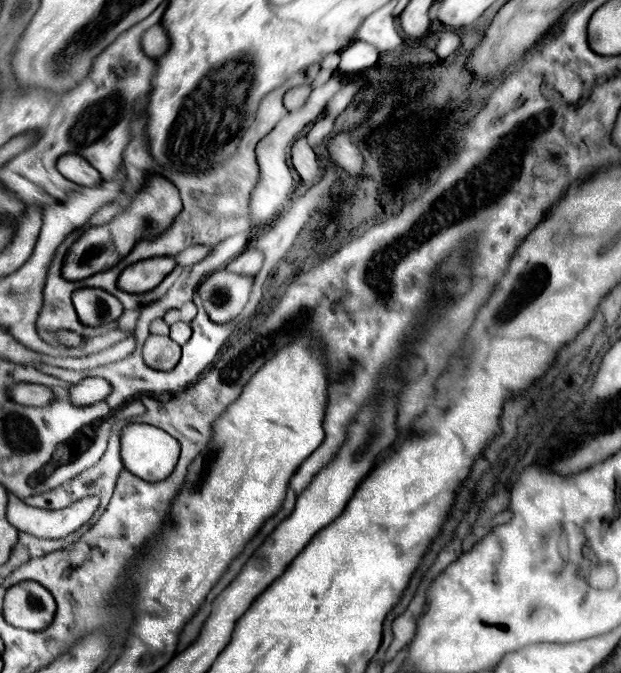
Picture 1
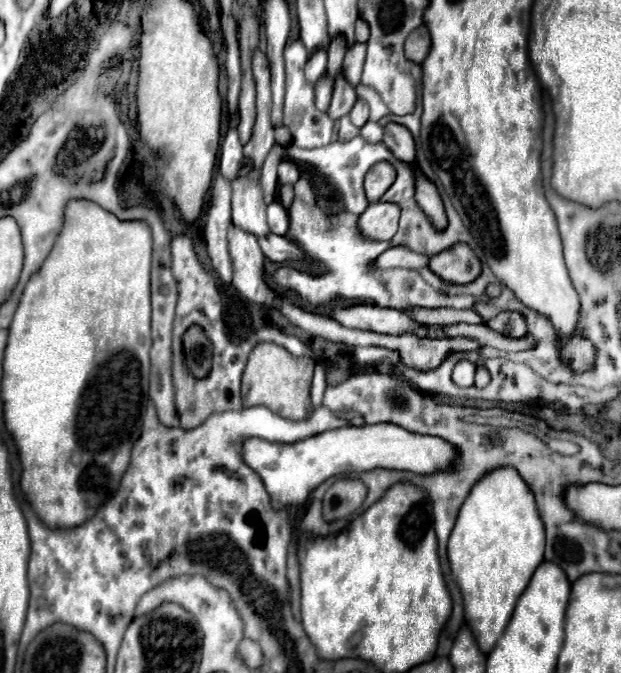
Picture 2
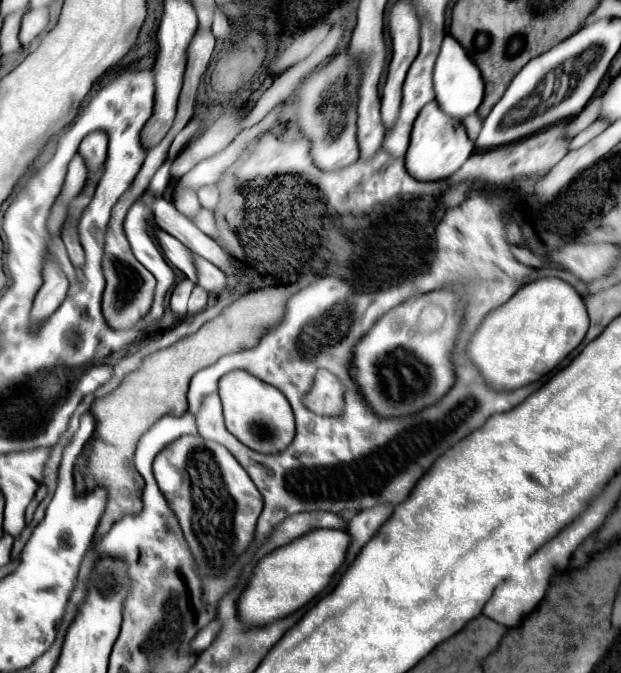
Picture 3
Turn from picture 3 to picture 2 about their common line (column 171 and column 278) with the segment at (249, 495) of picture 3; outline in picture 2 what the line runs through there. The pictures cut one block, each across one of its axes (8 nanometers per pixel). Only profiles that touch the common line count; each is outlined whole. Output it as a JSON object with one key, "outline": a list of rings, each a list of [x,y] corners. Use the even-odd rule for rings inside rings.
{"outline":[[[366,424],[366,426],[348,426],[348,428],[336,428],[336,430],[330,430],[330,432],[322,432],[322,434],[312,436],[312,438],[320,438],[320,440],[302,440],[302,442],[296,442],[296,444],[276,444],[276,442],[266,442],[266,440],[250,440],[250,442],[246,442],[246,446],[244,446],[244,460],[246,460],[246,464],[248,464],[248,466],[252,466],[252,468],[254,468],[254,470],[256,470],[256,472],[264,478],[264,486],[266,486],[266,490],[270,492],[270,498],[272,498],[274,508],[288,506],[290,510],[294,510],[294,508],[296,508],[296,504],[298,504],[298,506],[300,506],[298,514],[302,514],[302,512],[304,512],[304,502],[308,500],[308,494],[310,494],[316,486],[320,486],[326,478],[330,478],[330,476],[334,476],[334,474],[340,474],[340,472],[368,472],[368,470],[374,470],[374,468],[386,468],[386,470],[408,470],[408,472],[420,472],[420,474],[428,474],[428,472],[446,472],[446,470],[450,470],[450,468],[452,468],[452,464],[454,464],[454,460],[456,460],[456,456],[458,456],[456,446],[454,446],[454,444],[450,444],[448,440],[438,438],[438,436],[418,436],[418,434],[412,434],[412,432],[408,432],[408,430],[404,430],[404,428],[396,426],[396,424]]]}

